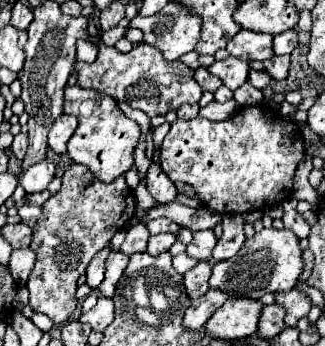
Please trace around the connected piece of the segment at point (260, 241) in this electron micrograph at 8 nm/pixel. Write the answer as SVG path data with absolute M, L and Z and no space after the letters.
M263 228L253 238L249 238L243 248L237 252L237 256L217 262L213 266L213 274L209 278L211 288L225 290L231 298L255 298L259 300L267 292L287 292L295 286L303 272L303 250L299 248L299 238L283 228Z

